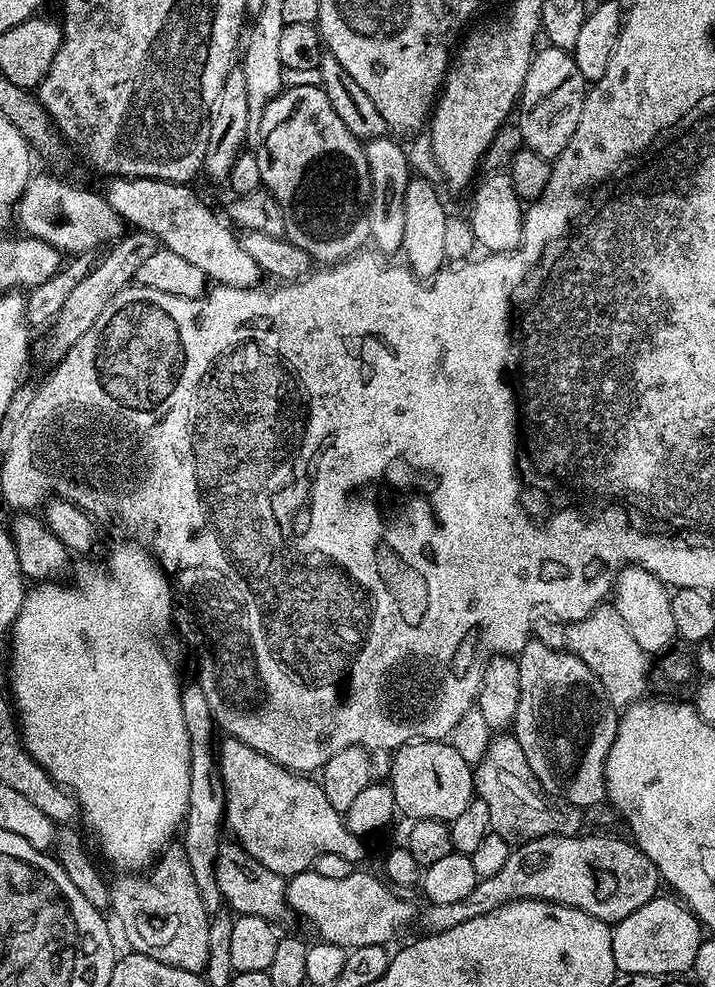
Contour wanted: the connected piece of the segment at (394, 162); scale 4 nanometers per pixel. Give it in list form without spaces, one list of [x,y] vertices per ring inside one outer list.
[[[387,135],[377,136],[364,144],[366,162],[370,170],[372,200],[368,204],[370,214],[370,237],[384,252],[399,253],[402,249],[402,234],[406,227],[406,186],[410,179],[408,153],[403,143]]]

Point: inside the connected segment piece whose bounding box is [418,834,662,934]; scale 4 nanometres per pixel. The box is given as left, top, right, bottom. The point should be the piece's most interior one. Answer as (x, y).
(608, 878)

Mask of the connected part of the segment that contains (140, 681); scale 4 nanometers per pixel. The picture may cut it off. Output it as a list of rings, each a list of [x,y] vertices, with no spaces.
[[[120,544],[116,548],[116,553],[108,560],[108,572],[100,572],[97,574],[93,580],[88,580],[85,582],[81,588],[63,588],[65,585],[60,582],[44,582],[39,585],[36,589],[37,592],[31,593],[30,599],[25,603],[24,608],[18,614],[16,619],[16,625],[13,628],[13,643],[12,643],[12,655],[14,658],[12,660],[12,692],[10,691],[11,699],[14,701],[14,711],[18,717],[18,723],[20,726],[20,731],[24,738],[24,745],[28,747],[28,753],[32,755],[33,758],[38,762],[38,766],[42,766],[42,770],[46,770],[46,774],[50,774],[50,778],[54,778],[54,782],[59,784],[61,788],[68,789],[73,796],[76,797],[77,804],[80,805],[80,810],[82,813],[82,820],[88,823],[88,828],[90,831],[96,835],[96,840],[100,843],[100,852],[102,855],[106,856],[114,865],[120,866],[124,872],[140,872],[144,866],[151,865],[153,861],[159,857],[160,853],[164,851],[165,848],[169,847],[173,843],[172,835],[177,835],[178,829],[183,825],[184,817],[188,815],[188,799],[190,798],[190,772],[192,770],[192,755],[190,754],[190,738],[186,734],[186,722],[182,720],[182,702],[180,701],[180,689],[182,687],[182,679],[176,673],[176,668],[172,665],[172,660],[170,657],[164,653],[164,648],[160,645],[160,640],[156,637],[156,632],[164,632],[174,620],[174,589],[170,583],[169,577],[166,572],[163,572],[159,568],[161,565],[157,563],[155,559],[147,551],[143,552],[139,548],[141,545],[136,544]]]

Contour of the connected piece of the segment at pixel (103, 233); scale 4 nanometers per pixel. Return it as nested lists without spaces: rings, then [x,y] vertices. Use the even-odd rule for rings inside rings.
[[[35,175],[18,205],[18,216],[22,218],[22,224],[29,237],[45,241],[60,251],[61,254],[92,254],[95,248],[103,249],[119,240],[126,232],[126,224],[120,215],[110,206],[110,202],[99,191],[90,192],[86,188],[75,188],[64,180],[58,180],[54,176]]]

